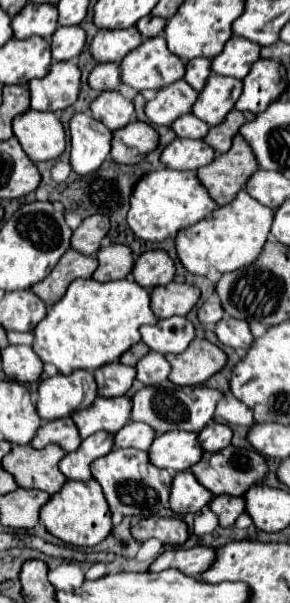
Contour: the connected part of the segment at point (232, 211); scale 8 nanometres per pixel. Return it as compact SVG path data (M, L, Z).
M240 190L234 202L218 208L212 216L196 222L194 226L190 226L190 230L182 230L182 234L176 236L178 258L190 274L200 276L206 276L210 270L218 270L224 274L250 266L250 262L254 262L260 256L268 240L272 220L274 210L262 206L246 190Z

